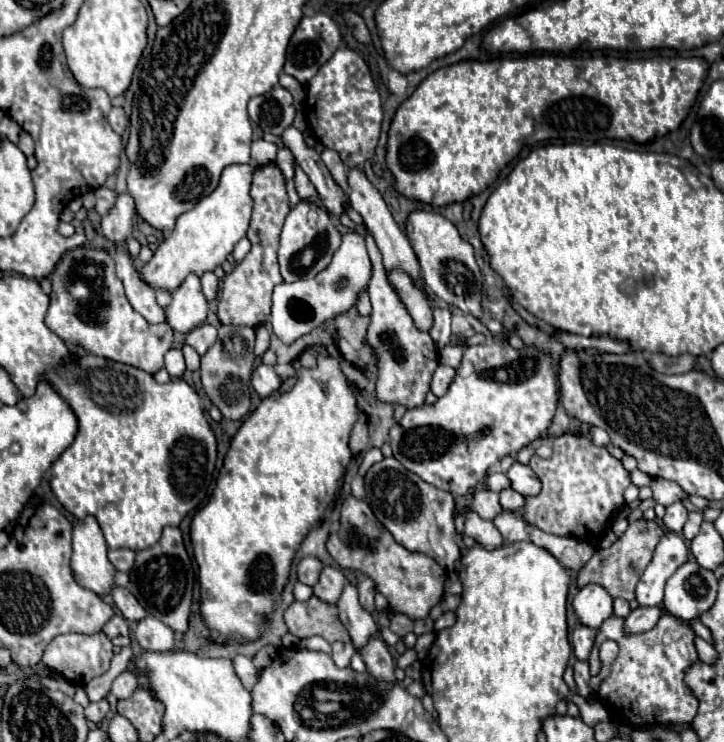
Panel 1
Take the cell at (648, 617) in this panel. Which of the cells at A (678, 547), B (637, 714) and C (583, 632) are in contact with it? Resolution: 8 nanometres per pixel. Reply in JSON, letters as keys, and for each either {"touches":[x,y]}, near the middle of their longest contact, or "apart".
{"A":{"touches":[651,606]},"B":{"touches":[644,630]},"C":"apart"}

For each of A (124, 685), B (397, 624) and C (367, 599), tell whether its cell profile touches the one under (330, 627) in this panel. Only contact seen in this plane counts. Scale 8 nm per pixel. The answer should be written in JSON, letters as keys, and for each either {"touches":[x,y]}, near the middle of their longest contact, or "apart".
{"A":"apart","B":"apart","C":"apart"}

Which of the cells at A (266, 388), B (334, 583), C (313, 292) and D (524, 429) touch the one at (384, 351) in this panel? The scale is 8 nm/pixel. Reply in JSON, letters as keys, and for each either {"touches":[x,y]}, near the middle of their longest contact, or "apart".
{"A":"apart","B":"apart","C":{"touches":[370,263]},"D":{"touches":[416,406]}}

